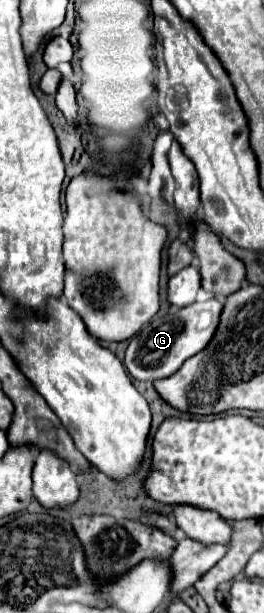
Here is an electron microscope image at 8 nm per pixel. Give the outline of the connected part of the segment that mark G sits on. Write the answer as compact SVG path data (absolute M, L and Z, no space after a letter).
M209 298L205 302L193 302L185 308L173 310L163 318L155 318L143 326L139 334L131 338L131 344L125 352L125 368L135 380L161 380L171 376L181 368L181 364L201 352L209 340L213 340L213 332L217 332L219 316L223 302Z

